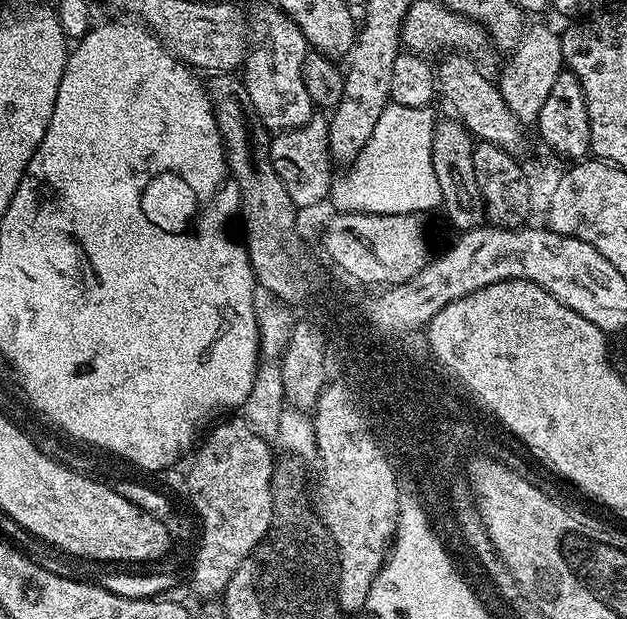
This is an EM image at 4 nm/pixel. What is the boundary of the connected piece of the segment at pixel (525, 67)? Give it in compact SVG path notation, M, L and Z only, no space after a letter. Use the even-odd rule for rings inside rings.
M530 24L521 36L521 42L511 50L508 57L509 62L501 69L499 88L507 107L511 107L522 125L529 127L536 122L539 111L543 111L543 103L565 65L558 30L553 30L549 25Z

